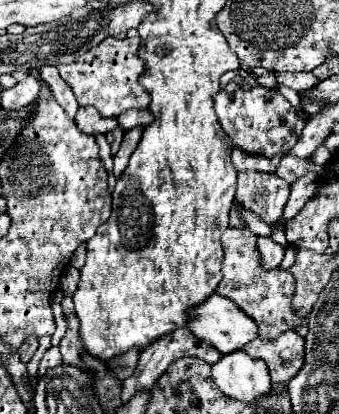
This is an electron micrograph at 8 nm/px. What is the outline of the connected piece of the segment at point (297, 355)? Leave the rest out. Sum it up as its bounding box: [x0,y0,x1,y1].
[244,330,306,384]

